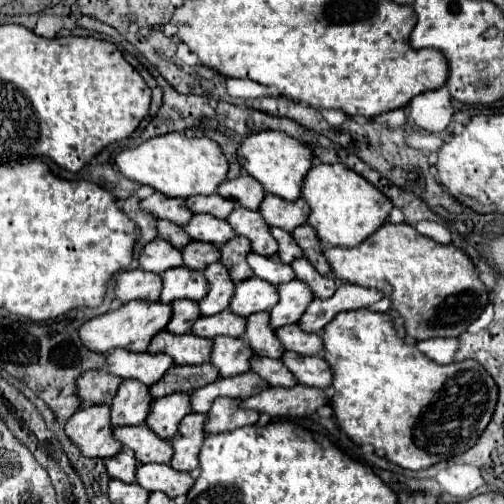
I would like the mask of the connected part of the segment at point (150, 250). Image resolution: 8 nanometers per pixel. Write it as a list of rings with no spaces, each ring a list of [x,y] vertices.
[[[154,239],[148,243],[140,255],[140,267],[152,273],[164,273],[170,267],[182,267],[182,253],[174,245],[166,243],[164,239]]]

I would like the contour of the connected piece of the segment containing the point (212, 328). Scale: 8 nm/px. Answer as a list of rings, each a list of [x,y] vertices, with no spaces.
[[[222,311],[210,317],[200,317],[194,327],[192,333],[200,335],[200,337],[218,337],[218,335],[232,335],[232,337],[242,337],[246,333],[246,319],[240,315],[234,315],[232,311]]]

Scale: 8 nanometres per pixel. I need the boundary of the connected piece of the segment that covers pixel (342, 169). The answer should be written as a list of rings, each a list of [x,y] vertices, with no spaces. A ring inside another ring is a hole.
[[[320,163],[312,167],[304,179],[302,197],[312,209],[308,223],[316,229],[324,245],[360,245],[372,235],[372,231],[386,223],[394,207],[378,187],[342,163]]]

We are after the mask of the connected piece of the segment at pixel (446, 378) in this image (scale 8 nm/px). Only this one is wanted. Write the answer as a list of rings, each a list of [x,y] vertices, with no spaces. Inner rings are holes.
[[[354,309],[336,315],[324,333],[324,359],[334,371],[334,391],[332,407],[336,421],[346,435],[358,445],[372,445],[376,451],[382,449],[386,459],[404,469],[428,469],[434,463],[452,459],[466,453],[476,445],[488,427],[496,403],[498,385],[492,375],[474,359],[452,365],[438,365],[430,357],[416,349],[416,343],[406,341],[398,335],[394,321],[386,313],[376,313],[370,309]]]

